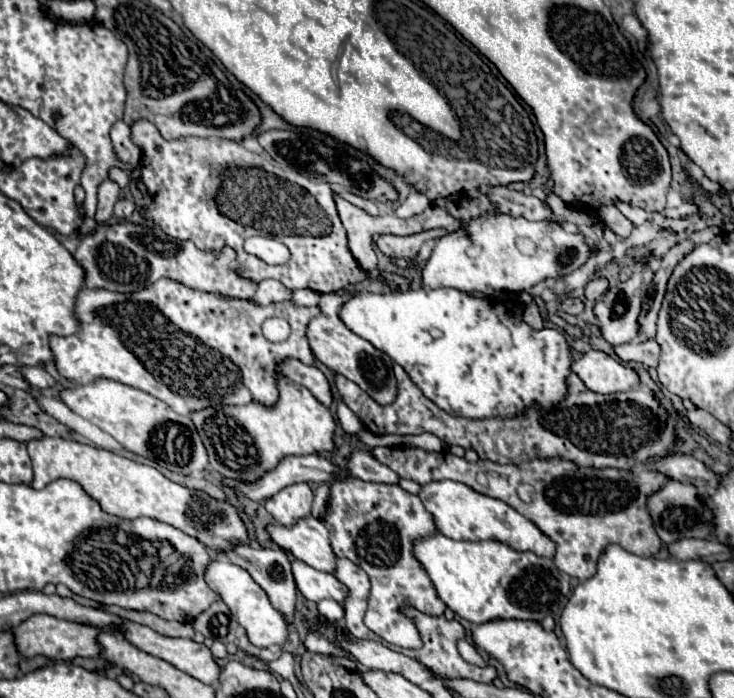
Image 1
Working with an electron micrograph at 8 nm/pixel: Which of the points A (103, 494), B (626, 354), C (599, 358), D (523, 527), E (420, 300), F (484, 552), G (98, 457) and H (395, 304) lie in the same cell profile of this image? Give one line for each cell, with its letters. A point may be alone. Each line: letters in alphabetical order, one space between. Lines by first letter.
A G
B
C
D
E H
F

